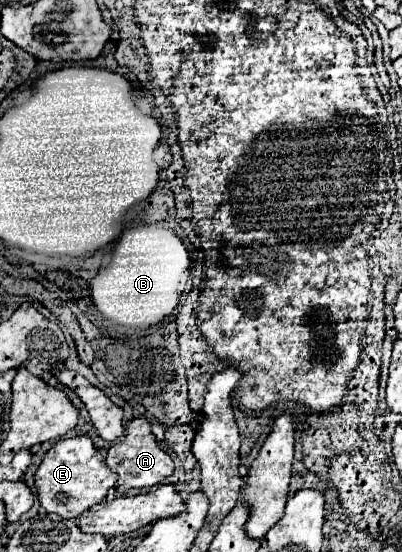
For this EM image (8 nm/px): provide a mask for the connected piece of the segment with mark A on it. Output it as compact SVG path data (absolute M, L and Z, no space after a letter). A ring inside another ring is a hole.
M137 417L137 419L127 421L125 435L109 447L107 465L109 465L111 471L115 471L119 475L115 489L121 495L125 495L129 489L153 487L153 485L161 483L165 477L169 477L175 469L175 463L173 463L171 455L167 455L167 451L157 443L155 435L151 433L151 425L145 417Z

